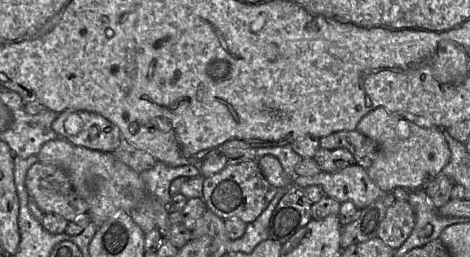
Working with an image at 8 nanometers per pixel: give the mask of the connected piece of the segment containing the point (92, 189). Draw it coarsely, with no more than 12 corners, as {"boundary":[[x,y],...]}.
{"boundary":[[57,138],[37,156],[67,174],[98,227],[118,213],[169,207],[112,153]]}

